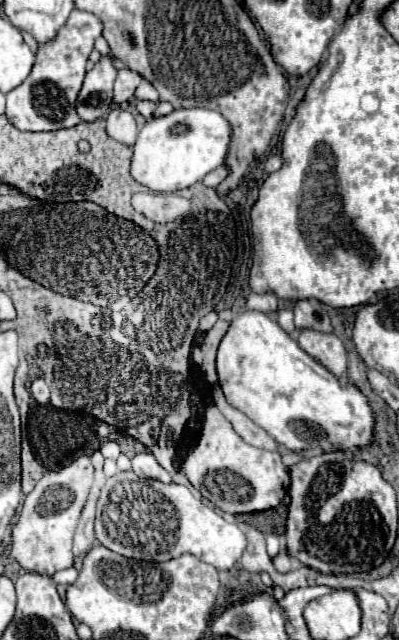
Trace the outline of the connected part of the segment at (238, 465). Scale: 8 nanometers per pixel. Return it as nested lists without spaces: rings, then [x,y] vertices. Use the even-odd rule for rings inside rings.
[[[217,406],[205,410],[205,422],[197,446],[189,452],[181,464],[183,474],[189,478],[209,502],[229,514],[261,512],[275,508],[289,490],[289,470],[281,460],[279,452],[267,452],[245,444]]]

